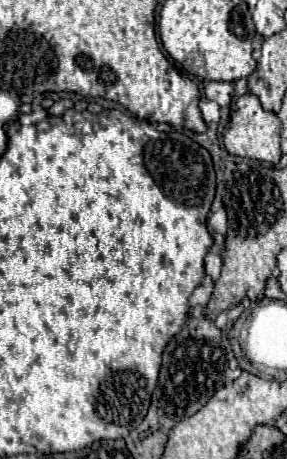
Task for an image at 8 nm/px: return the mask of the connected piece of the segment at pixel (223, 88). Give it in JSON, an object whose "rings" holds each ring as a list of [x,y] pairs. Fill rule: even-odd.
{"rings":[[[208,82],[206,84],[206,98],[218,102],[220,106],[228,106],[234,96],[234,86],[230,82]]]}

